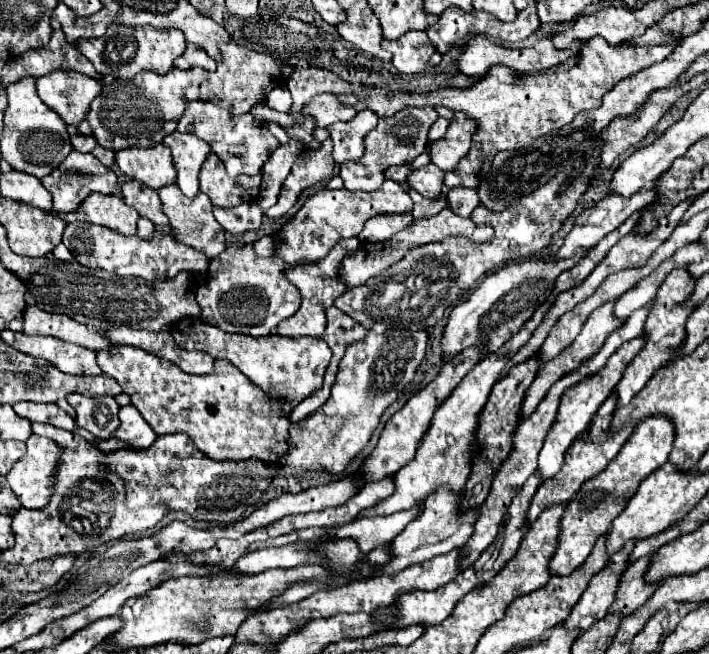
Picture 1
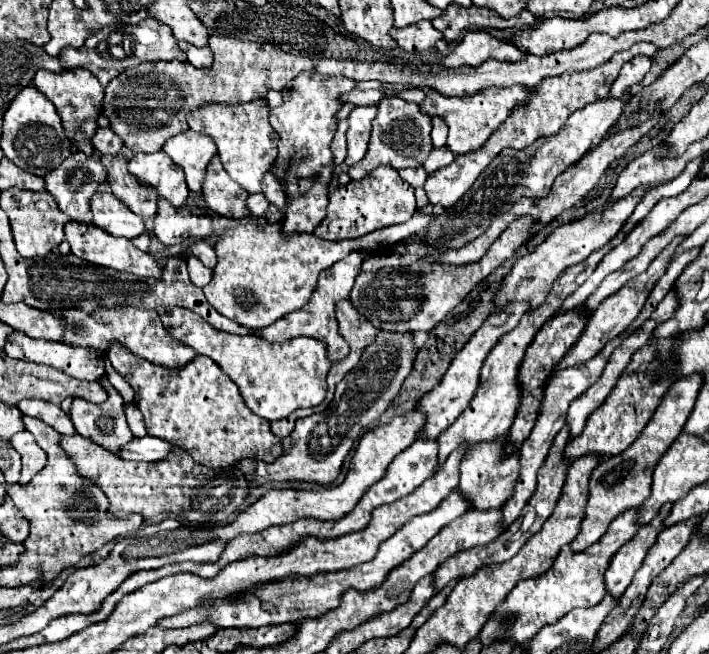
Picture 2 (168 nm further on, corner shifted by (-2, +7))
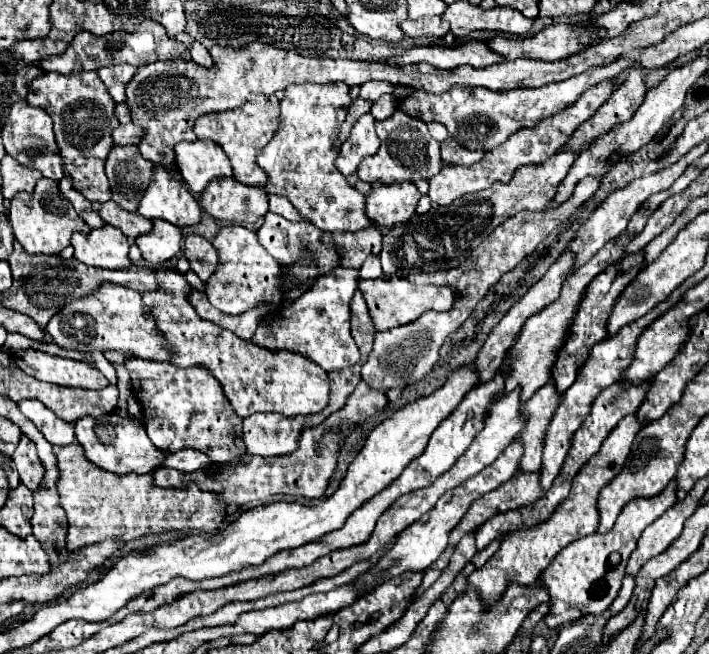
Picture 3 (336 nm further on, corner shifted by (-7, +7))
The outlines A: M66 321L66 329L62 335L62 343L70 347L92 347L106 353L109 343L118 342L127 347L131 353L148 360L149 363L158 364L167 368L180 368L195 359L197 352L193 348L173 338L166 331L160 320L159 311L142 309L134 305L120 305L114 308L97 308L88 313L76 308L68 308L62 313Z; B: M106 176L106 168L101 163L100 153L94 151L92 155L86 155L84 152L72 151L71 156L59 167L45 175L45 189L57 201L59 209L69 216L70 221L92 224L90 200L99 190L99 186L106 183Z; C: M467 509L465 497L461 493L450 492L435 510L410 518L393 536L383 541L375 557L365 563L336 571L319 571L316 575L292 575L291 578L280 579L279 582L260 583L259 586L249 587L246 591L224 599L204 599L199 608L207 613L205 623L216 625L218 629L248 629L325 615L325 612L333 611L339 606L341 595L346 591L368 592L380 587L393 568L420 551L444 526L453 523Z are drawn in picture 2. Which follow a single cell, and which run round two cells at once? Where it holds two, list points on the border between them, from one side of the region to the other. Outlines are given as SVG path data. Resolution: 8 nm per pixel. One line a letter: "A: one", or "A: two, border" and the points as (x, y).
A: one
B: one
C: one

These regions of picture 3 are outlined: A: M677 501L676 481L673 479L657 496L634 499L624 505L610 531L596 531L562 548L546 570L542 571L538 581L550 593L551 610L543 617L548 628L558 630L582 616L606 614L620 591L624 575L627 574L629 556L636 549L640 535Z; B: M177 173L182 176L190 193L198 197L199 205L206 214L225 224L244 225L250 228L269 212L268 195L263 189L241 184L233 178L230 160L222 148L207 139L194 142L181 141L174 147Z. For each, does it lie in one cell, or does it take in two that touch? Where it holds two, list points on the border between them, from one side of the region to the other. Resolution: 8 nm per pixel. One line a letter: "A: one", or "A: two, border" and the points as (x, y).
A: one
B: two, border (232, 177), (215, 178), (197, 196)

